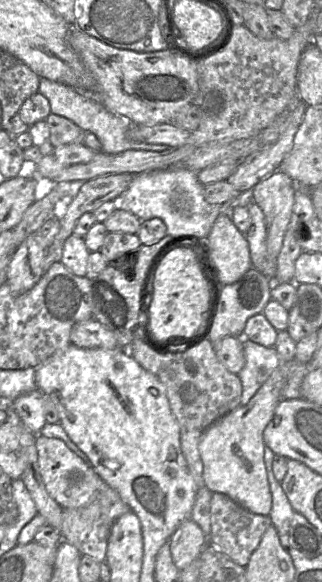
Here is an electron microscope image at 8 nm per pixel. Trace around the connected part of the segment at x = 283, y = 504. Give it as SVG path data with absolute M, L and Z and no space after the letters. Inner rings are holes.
M266 446L264 449L264 462L272 495L272 508L269 517L278 535L283 535L288 533L290 521L295 510L282 489L281 482L277 481L273 474L272 464L275 456L275 453Z

